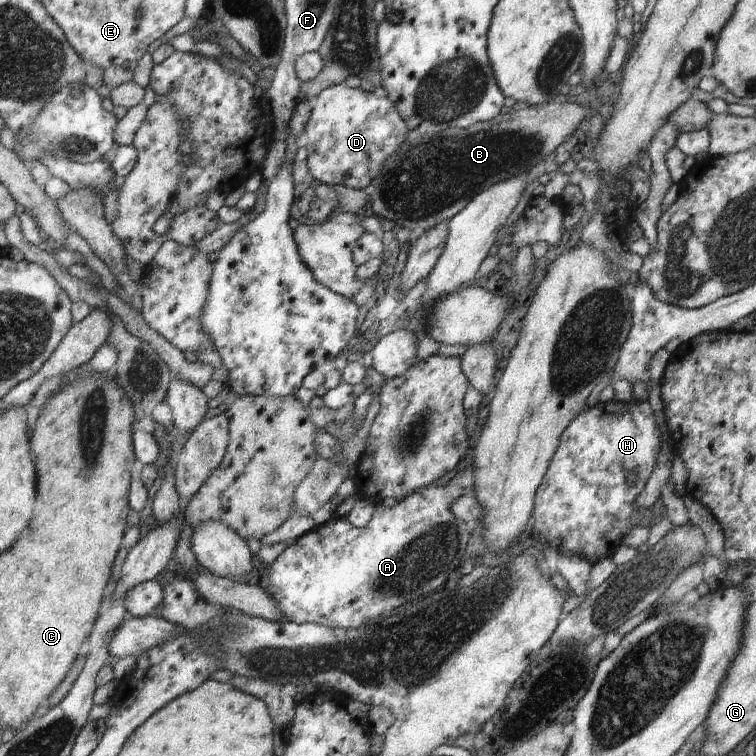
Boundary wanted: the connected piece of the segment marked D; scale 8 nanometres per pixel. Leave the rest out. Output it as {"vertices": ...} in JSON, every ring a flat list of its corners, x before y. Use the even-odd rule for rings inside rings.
{"vertices":[[340,83,321,90,311,103,302,144,308,149,309,173,325,185,366,188,384,161,405,141,406,123,392,101,378,91,369,93]]}

